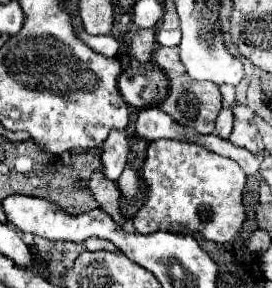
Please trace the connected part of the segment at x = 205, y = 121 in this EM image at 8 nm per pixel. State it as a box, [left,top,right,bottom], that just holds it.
[153,47,221,133]

